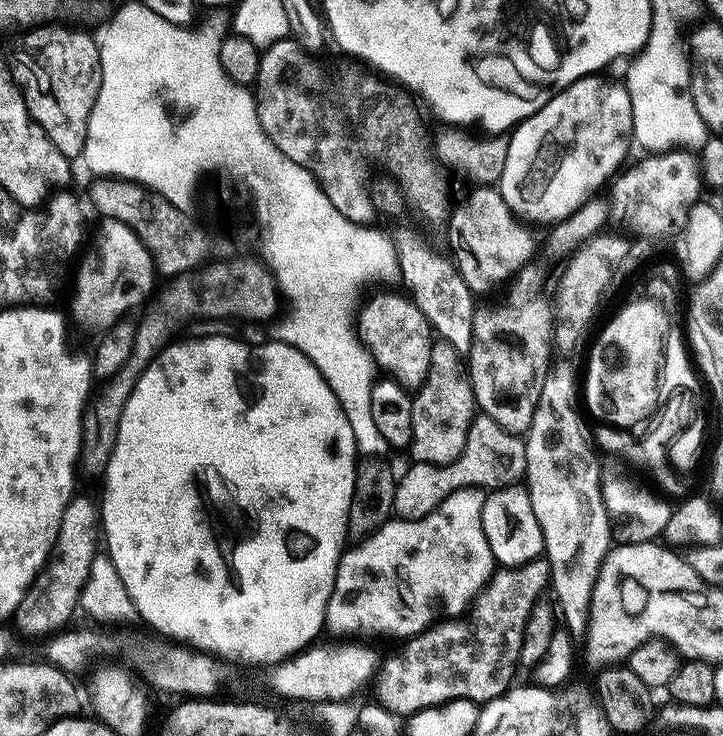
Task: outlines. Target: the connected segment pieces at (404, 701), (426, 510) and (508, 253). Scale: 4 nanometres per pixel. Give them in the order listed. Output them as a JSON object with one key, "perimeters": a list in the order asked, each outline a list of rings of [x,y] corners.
{"perimeters":[[[[533,560],[517,568],[501,567],[493,572],[488,585],[472,601],[466,618],[437,622],[416,636],[407,637],[393,656],[379,661],[374,675],[375,703],[397,718],[407,718],[415,712],[449,704],[451,700],[473,700],[478,706],[483,706],[488,700],[498,698],[513,687],[515,680],[512,679],[520,664],[520,651],[530,610],[545,595],[544,587],[546,590],[549,584],[548,564],[536,564]]],[[[477,415],[470,426],[462,454],[449,464],[413,463],[404,473],[399,473],[394,490],[393,513],[401,520],[420,520],[430,514],[450,494],[463,488],[495,490],[525,479],[526,450],[524,440],[513,432],[502,430],[494,418]]],[[[492,186],[472,189],[466,202],[449,217],[446,229],[448,244],[452,247],[450,256],[457,271],[470,291],[480,294],[511,281],[529,263],[532,238],[524,229],[527,227],[512,215],[499,190]]]]}

